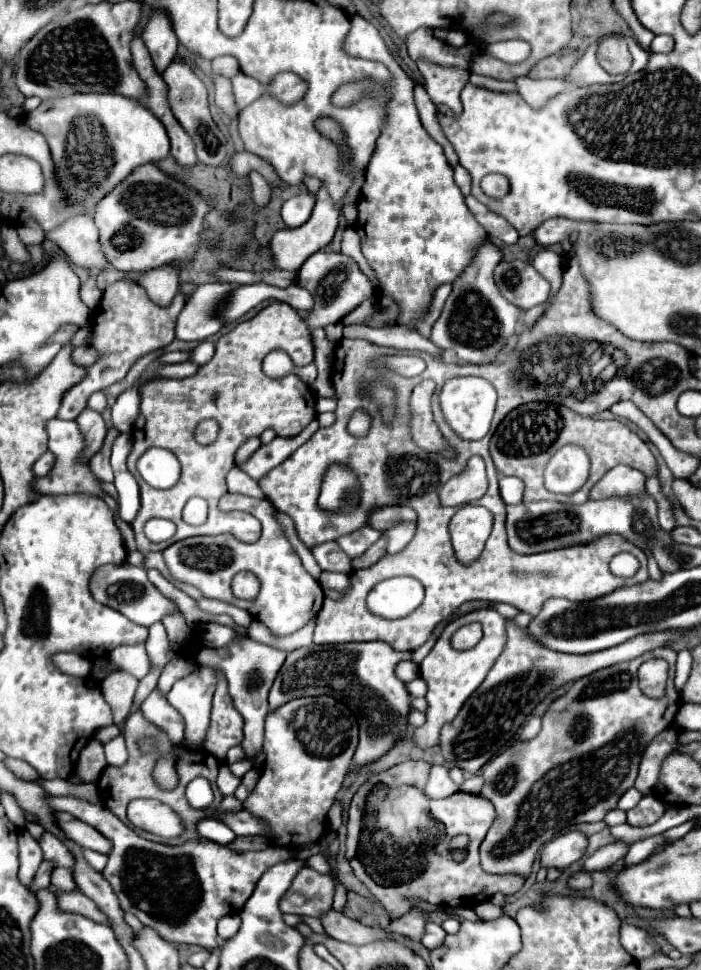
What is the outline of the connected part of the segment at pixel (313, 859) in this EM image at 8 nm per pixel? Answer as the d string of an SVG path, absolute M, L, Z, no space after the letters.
M314 854L314 856L310 856L310 858L306 860L306 864L308 864L310 868L314 868L316 872L320 872L320 874L332 874L330 860L328 860L324 854Z

